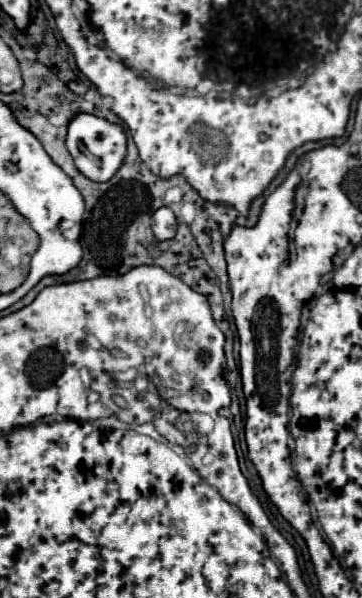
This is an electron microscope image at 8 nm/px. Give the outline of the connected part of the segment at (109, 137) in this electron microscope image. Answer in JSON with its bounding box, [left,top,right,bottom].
[67,113,127,181]

